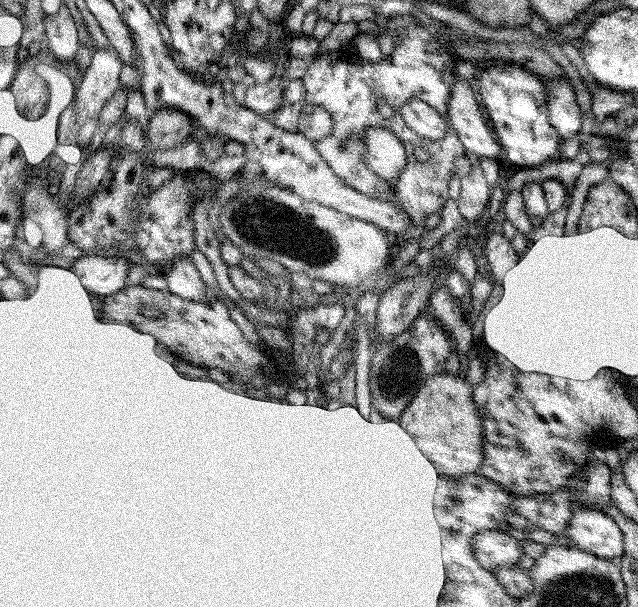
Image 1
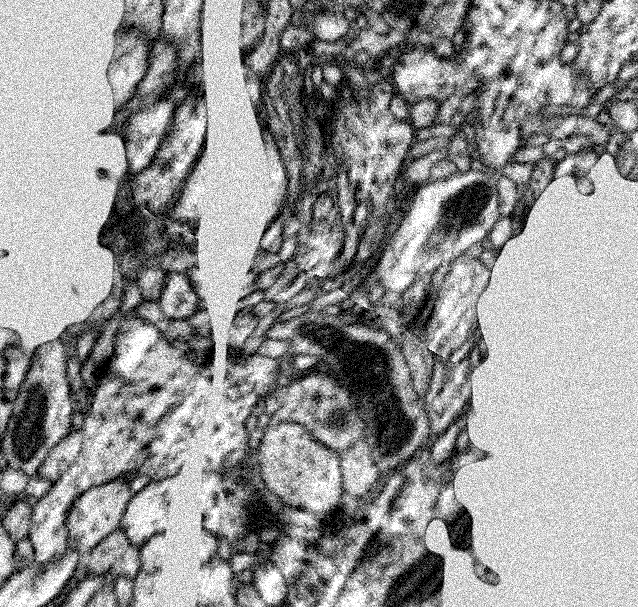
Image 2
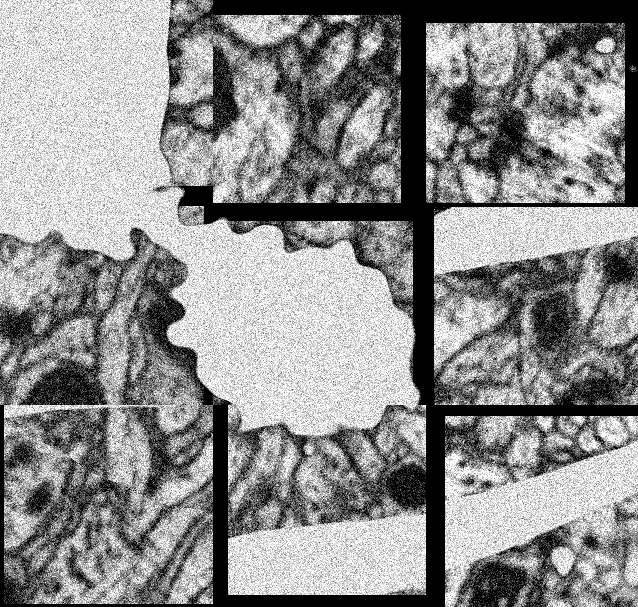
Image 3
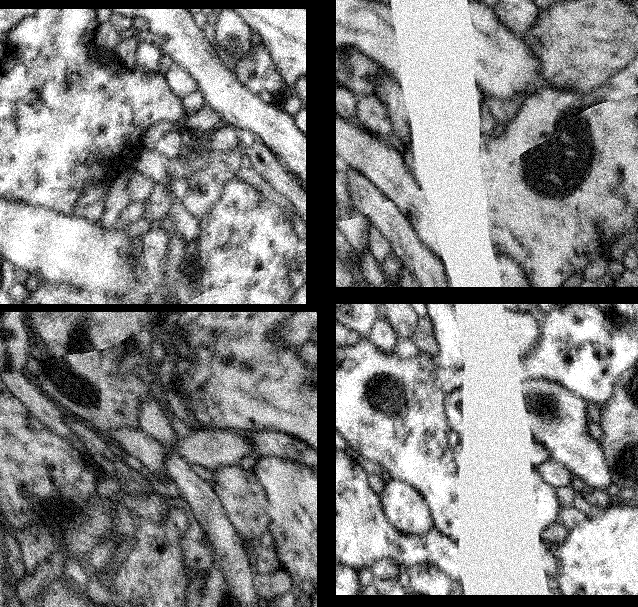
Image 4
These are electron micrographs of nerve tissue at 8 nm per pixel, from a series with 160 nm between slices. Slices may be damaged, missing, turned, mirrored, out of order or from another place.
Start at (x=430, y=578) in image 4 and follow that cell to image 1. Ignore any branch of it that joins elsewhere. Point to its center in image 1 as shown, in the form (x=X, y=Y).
(x=621, y=496)

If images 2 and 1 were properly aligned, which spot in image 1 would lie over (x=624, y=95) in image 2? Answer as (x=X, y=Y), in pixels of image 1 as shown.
(x=106, y=83)

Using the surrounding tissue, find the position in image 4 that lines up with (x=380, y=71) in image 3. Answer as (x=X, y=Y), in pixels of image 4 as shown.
(x=350, y=151)

